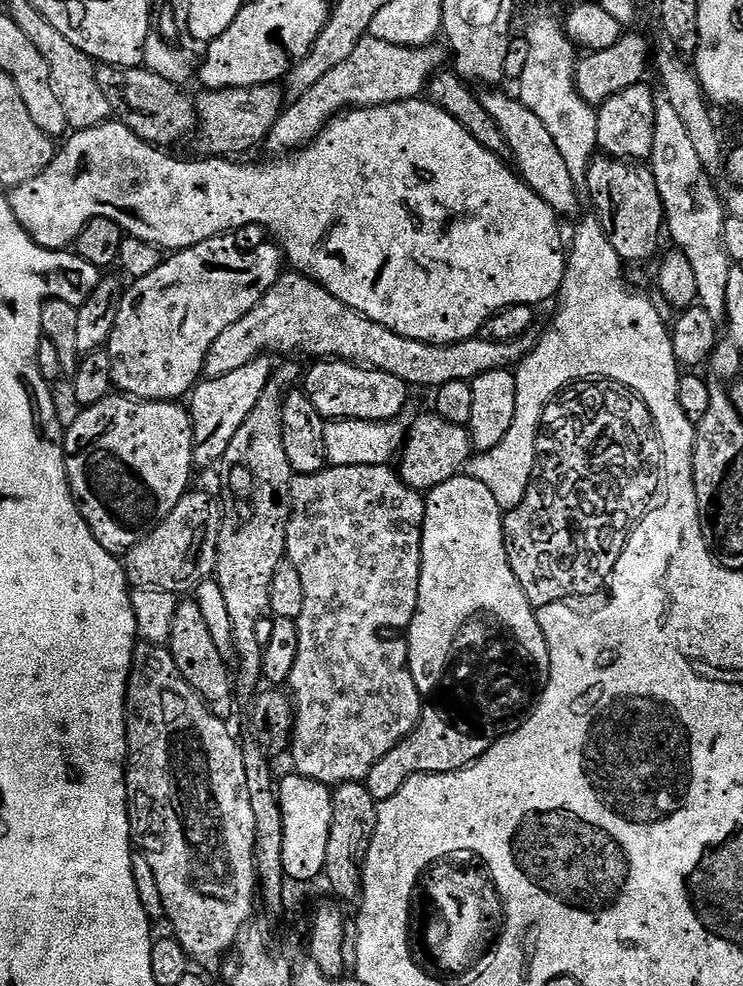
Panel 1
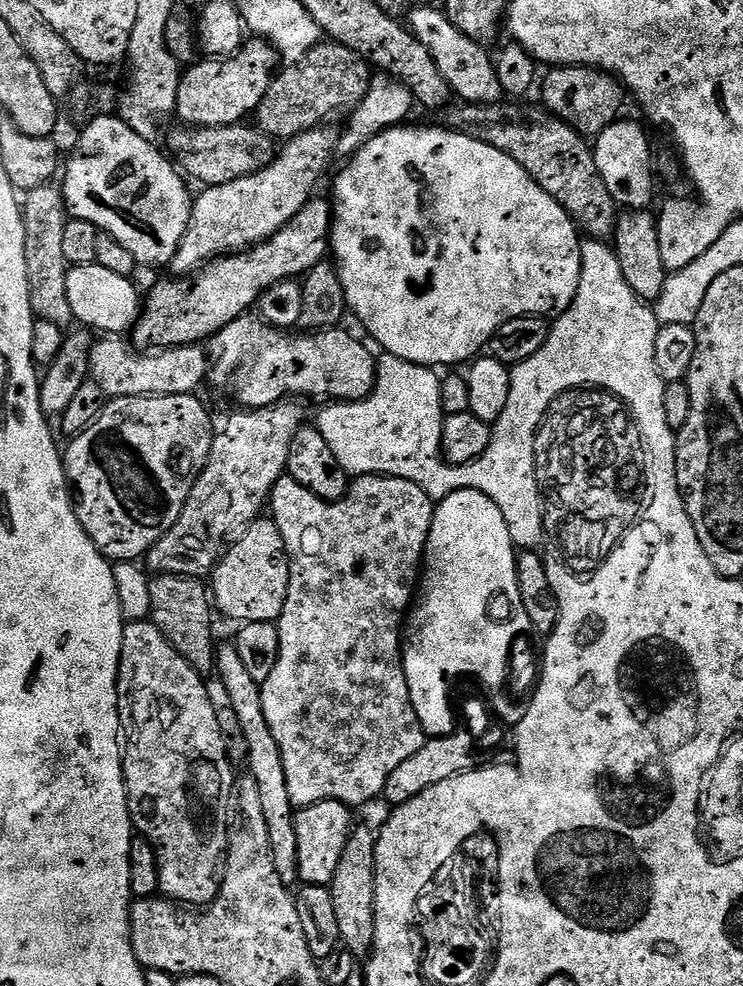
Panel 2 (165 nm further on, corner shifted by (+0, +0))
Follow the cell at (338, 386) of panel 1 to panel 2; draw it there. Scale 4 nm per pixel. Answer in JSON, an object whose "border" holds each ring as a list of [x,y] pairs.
{"border":[[[245,314],[239,316],[234,322],[230,322],[230,326],[226,326],[221,332],[216,333],[211,340],[207,341],[206,351],[210,357],[210,384],[213,384],[220,392],[233,392],[233,394],[236,395],[237,402],[240,403],[237,405],[244,410],[270,408],[272,405],[277,404],[279,400],[285,398],[303,398],[305,401],[324,400],[320,402],[351,402],[353,400],[365,400],[365,398],[372,393],[376,385],[377,357],[375,355],[372,357],[371,350],[368,349],[358,337],[351,336],[351,334],[344,329],[344,326],[316,330],[311,334],[300,334],[304,336],[292,335],[296,334],[285,334],[281,329],[274,328],[265,320],[261,320],[259,315]]]}

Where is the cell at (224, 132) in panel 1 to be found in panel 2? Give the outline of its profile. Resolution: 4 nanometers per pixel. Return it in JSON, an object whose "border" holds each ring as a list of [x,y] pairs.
{"border":[[[319,42],[300,61],[275,73],[266,98],[256,107],[255,127],[283,142],[311,128],[327,125],[331,116],[338,115],[343,108],[352,110],[360,103],[367,93],[369,77],[369,65],[349,48],[335,42]]]}

